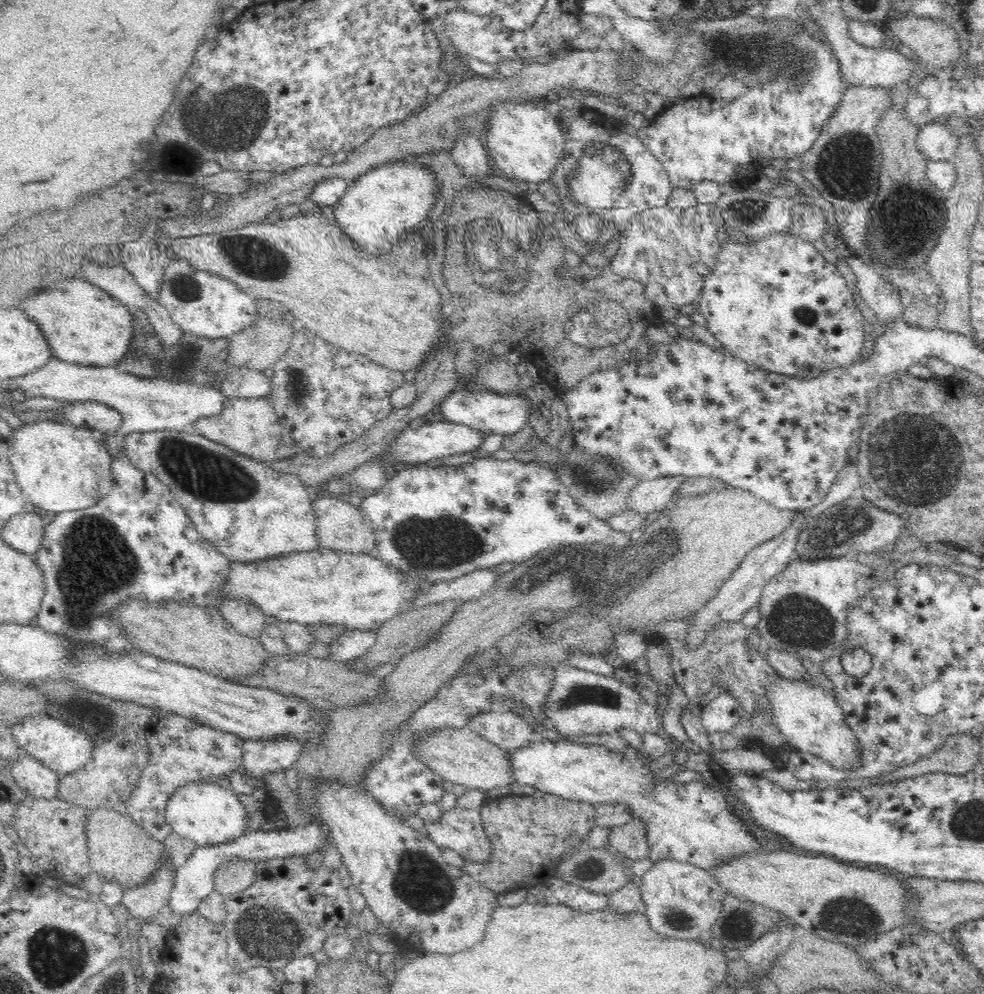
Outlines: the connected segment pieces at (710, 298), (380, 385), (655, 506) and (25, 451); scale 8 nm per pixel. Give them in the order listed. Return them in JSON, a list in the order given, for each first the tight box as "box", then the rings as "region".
[{"box":[697,232,864,376],"region":[[[787,232],[772,233],[766,237],[752,239],[749,238],[747,244],[738,243],[736,240],[728,239],[723,242],[716,267],[710,276],[704,280],[704,288],[699,290],[700,296],[697,298],[697,311],[706,320],[705,327],[713,334],[714,338],[721,342],[725,349],[734,356],[740,357],[744,362],[753,364],[759,369],[778,373],[781,375],[794,376],[794,372],[800,366],[816,366],[820,370],[830,370],[836,367],[851,365],[856,359],[860,358],[860,352],[864,348],[864,316],[860,313],[854,297],[846,286],[846,280],[838,272],[836,265],[826,261],[822,256],[822,251],[815,247],[815,244],[808,240],[800,240],[793,234]]]},{"box":[269,327,405,458],"region":[[[298,327],[289,349],[272,368],[274,373],[269,378],[270,399],[273,401],[280,426],[292,435],[299,448],[303,450],[302,455],[314,458],[322,458],[347,442],[355,441],[371,426],[390,416],[394,410],[390,402],[391,392],[405,383],[404,372],[390,370],[376,364],[367,356],[348,352],[303,327]]]},{"box":[626,476,686,515],"region":[[[668,476],[638,481],[626,499],[627,510],[646,515],[662,511],[672,504],[677,488],[685,480],[686,476]]]},{"box":[9,419,113,513],"region":[[[40,419],[36,423],[24,423],[20,427],[13,428],[13,448],[15,449],[14,454],[9,457],[9,461],[11,462],[11,466],[13,469],[13,473],[15,474],[15,479],[17,480],[17,483],[19,484],[19,487],[22,489],[22,492],[24,493],[24,496],[27,497],[28,503],[30,507],[39,507],[43,510],[50,510],[50,512],[63,513],[66,511],[71,510],[80,510],[83,508],[88,508],[89,506],[94,506],[100,499],[104,498],[105,495],[109,493],[109,491],[112,488],[112,479],[111,479],[111,462],[113,460],[113,457],[110,455],[108,450],[106,449],[106,445],[104,444],[96,444],[96,446],[100,446],[100,450],[94,454],[94,456],[72,456],[72,440],[74,440],[74,430],[76,430],[76,426],[70,423],[58,423],[53,421],[43,421]]]}]

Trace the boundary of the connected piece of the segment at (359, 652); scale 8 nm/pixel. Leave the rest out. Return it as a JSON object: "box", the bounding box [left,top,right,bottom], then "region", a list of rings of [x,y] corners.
{"box":[330,630,377,663],"region":[[[368,630],[345,631],[330,644],[330,659],[347,663],[349,660],[364,657],[374,646],[377,632]]]}

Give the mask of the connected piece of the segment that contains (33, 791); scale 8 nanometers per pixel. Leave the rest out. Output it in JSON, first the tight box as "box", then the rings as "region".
{"box":[4,754,60,799],"region":[[[24,754],[16,763],[4,769],[29,798],[58,799],[60,776],[32,756]]]}

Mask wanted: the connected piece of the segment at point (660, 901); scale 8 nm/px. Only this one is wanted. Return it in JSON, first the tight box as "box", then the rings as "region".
{"box":[639,859,724,940],"region":[[[660,859],[641,876],[639,888],[645,904],[645,915],[654,932],[668,938],[694,940],[702,932],[710,932],[721,915],[724,892],[709,871],[690,863]]]}

